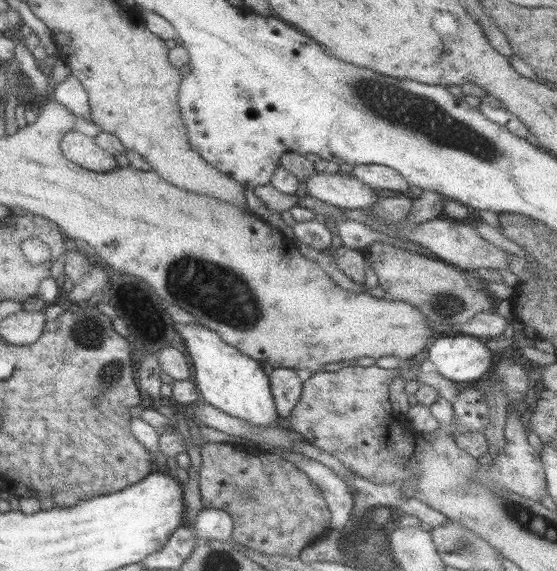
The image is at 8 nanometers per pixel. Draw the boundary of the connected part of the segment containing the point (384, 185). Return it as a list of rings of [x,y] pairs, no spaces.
[[[380,164],[355,165],[351,173],[359,181],[377,190],[387,189],[397,192],[409,192],[409,184],[395,169]]]

